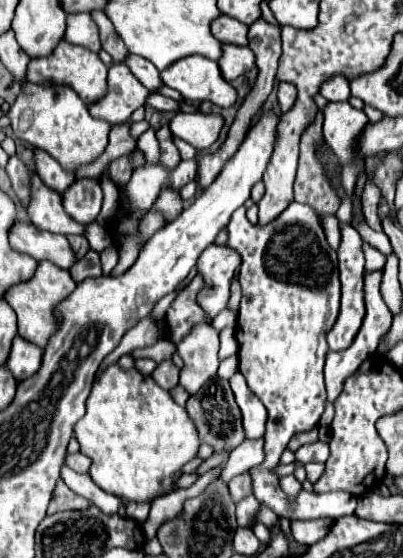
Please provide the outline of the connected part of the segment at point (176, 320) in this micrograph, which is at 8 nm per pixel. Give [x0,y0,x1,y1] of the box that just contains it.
[167,274,211,345]

